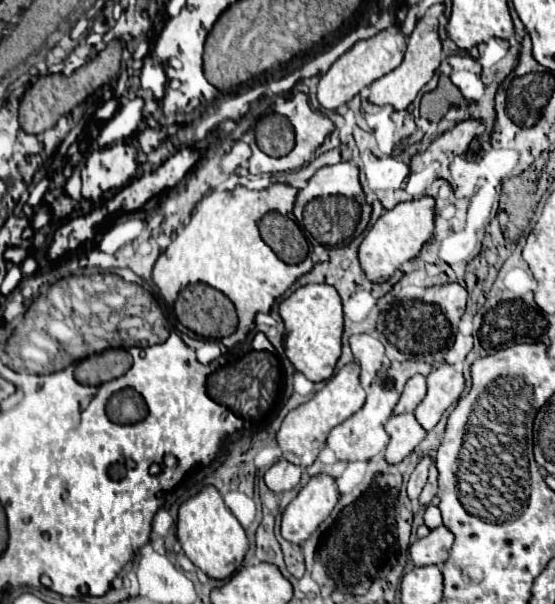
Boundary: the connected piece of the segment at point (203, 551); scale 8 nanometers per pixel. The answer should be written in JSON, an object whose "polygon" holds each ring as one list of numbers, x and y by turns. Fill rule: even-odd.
{"polygon":[[205,486,199,494,191,496,179,506,177,518,177,538,183,546,187,558,201,568,211,578,229,578,243,562,243,556,249,548,247,536,239,520,223,504,223,498,215,486]]}

